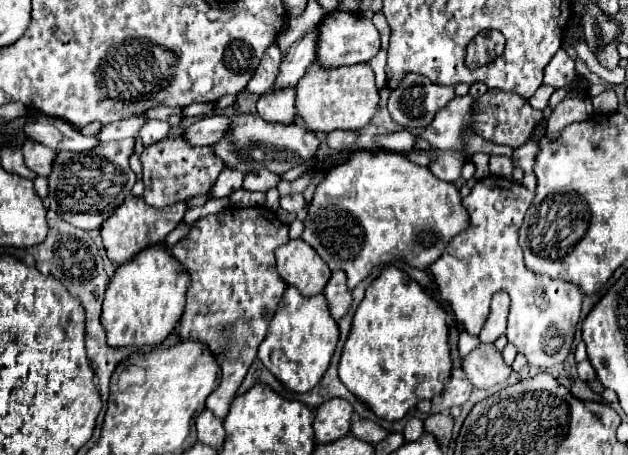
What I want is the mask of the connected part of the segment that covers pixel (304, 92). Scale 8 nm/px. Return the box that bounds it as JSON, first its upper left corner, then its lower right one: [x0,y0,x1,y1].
[296,63,378,133]

